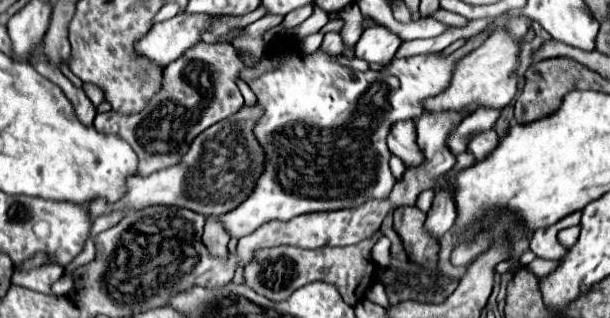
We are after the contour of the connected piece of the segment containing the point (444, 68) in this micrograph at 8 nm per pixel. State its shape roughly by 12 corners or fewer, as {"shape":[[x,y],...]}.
{"shape":[[466,46],[374,72],[292,52],[250,82],[266,170],[238,210],[348,210],[396,184],[386,136]]}

